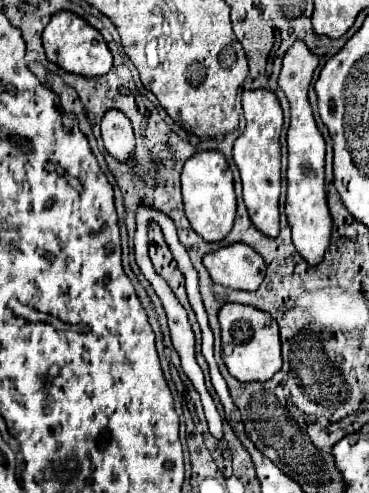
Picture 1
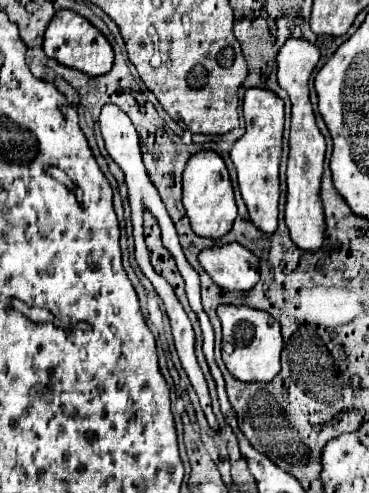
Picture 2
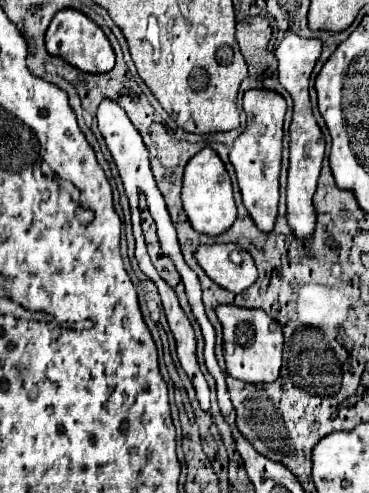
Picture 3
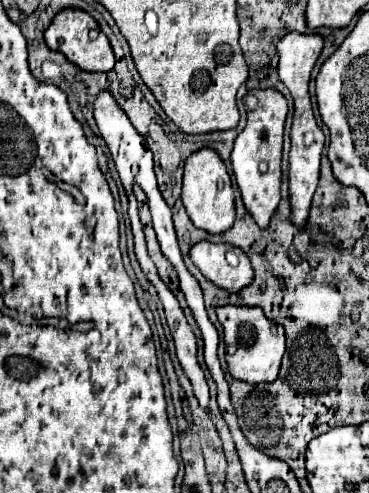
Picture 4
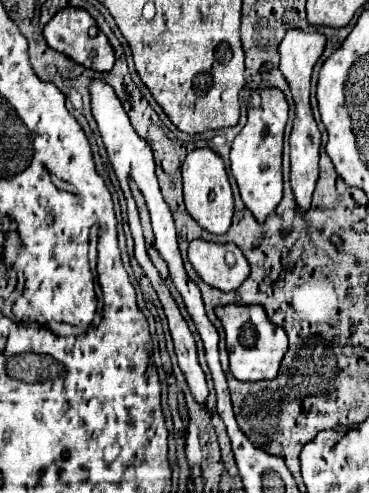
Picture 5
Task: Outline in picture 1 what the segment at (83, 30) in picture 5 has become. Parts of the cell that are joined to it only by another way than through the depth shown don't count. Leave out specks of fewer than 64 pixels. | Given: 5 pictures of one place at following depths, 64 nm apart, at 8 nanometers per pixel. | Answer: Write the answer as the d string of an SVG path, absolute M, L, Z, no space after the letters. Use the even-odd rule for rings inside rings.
M56 12L50 20L50 24L44 28L42 34L44 50L48 60L58 64L60 68L80 74L80 76L102 76L112 68L112 54L102 38L102 34L92 28L84 18L72 12Z

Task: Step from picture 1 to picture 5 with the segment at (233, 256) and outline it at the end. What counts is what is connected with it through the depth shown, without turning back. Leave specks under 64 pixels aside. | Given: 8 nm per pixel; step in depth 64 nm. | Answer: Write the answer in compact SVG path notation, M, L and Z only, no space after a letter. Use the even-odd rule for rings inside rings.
M192 240L188 246L188 260L206 284L224 292L236 290L250 274L250 266L236 244ZM226 252L232 252L236 256L236 264L226 264Z

